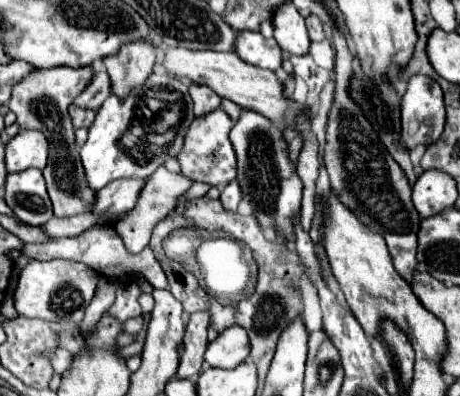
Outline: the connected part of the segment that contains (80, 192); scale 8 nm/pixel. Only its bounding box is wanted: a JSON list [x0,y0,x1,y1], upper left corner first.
[16,65,96,217]

